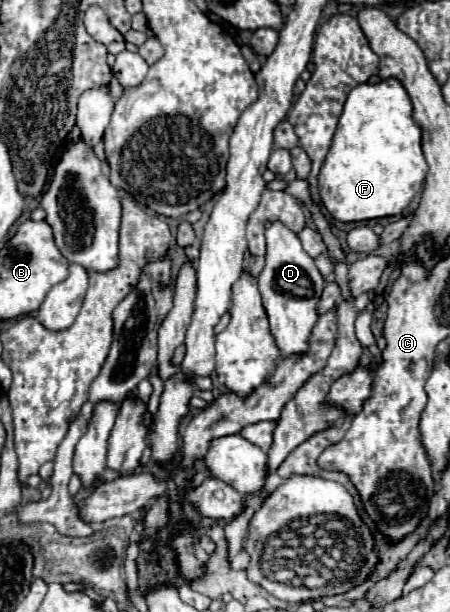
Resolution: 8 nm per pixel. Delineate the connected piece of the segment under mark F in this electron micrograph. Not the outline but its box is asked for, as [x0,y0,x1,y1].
[317,79,427,223]

